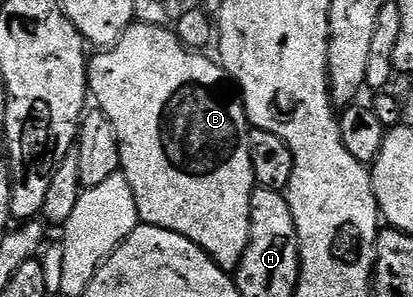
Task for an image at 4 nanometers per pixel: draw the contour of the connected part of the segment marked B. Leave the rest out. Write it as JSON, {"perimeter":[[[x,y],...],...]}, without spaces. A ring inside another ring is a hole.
{"perimeter":[[[135,21],[130,24],[130,28],[120,37],[120,41],[116,41],[114,47],[107,47],[101,53],[89,60],[86,69],[86,82],[88,84],[89,94],[96,102],[97,110],[103,111],[108,117],[108,121],[112,121],[112,129],[116,129],[116,137],[118,138],[118,148],[120,149],[120,161],[122,162],[120,168],[120,174],[128,181],[128,185],[132,185],[132,197],[136,197],[136,209],[138,210],[138,217],[142,223],[147,223],[153,227],[159,227],[160,229],[168,229],[172,233],[180,233],[180,237],[188,237],[188,241],[192,241],[198,246],[204,253],[208,253],[210,260],[222,271],[227,273],[237,272],[240,261],[244,257],[244,253],[248,249],[248,241],[250,240],[250,206],[252,205],[252,193],[256,186],[254,181],[254,174],[252,173],[252,157],[248,157],[248,137],[251,133],[250,120],[246,118],[246,104],[242,102],[241,94],[236,93],[235,88],[232,86],[231,80],[228,78],[225,70],[213,58],[209,59],[209,54],[199,53],[191,51],[185,47],[174,34],[173,30],[169,26],[157,27],[154,23],[141,23],[141,21]]]}

